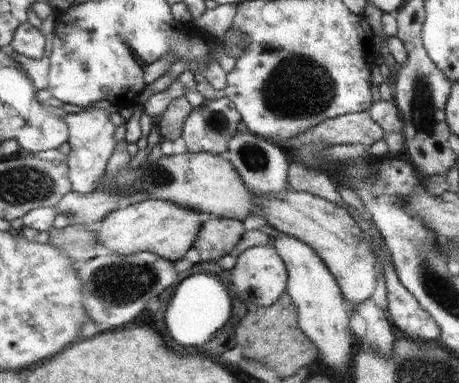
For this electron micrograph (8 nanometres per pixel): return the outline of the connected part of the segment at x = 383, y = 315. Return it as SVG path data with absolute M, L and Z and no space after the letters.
M372 298L361 303L356 308L356 312L367 324L361 344L376 353L388 353L394 336L392 335L393 324L390 322L387 312L378 307Z

